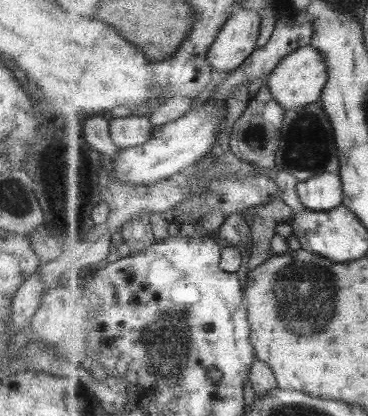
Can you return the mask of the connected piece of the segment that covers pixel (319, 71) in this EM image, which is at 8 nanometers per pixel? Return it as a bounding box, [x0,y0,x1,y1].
[267,44,328,111]

